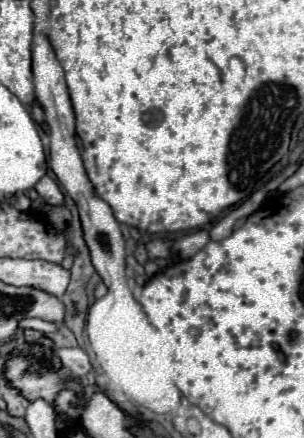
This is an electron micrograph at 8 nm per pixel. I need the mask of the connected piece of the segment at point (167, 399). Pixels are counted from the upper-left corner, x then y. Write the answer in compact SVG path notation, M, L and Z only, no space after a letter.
M44 34L34 36L32 46L32 72L34 72L34 86L36 86L36 100L44 108L46 124L50 126L50 168L54 170L58 182L62 184L64 192L76 202L84 240L90 250L90 260L96 272L100 274L102 282L106 284L108 292L100 300L96 300L86 318L86 332L90 346L110 378L110 384L124 392L132 402L146 406L148 410L156 414L168 414L176 412L180 408L180 390L172 382L170 366L172 356L170 350L162 344L152 344L154 328L138 304L138 300L132 296L132 290L126 282L126 264L124 264L124 236L120 230L120 224L116 222L112 208L94 192L92 182L88 180L88 174L82 164L82 154L76 144L76 132L74 132L74 110L70 104L64 70L54 54L54 48L50 40Z

